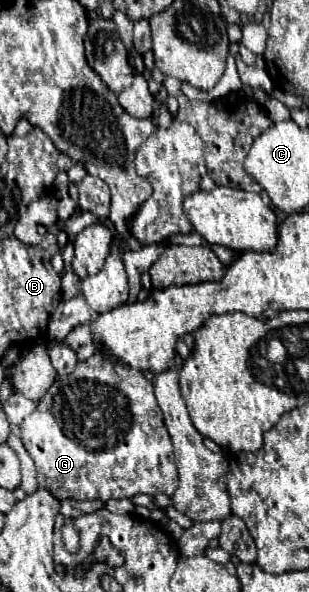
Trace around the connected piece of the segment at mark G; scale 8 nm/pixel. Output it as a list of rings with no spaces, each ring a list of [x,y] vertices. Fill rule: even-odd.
[[[101,352],[87,358],[87,360],[81,360],[69,376],[55,380],[55,384],[49,388],[49,392],[39,400],[37,408],[21,422],[21,442],[35,462],[39,488],[49,490],[57,500],[75,498],[75,500],[103,500],[103,502],[107,502],[111,498],[133,498],[137,494],[167,494],[167,496],[171,496],[177,488],[177,470],[173,464],[173,460],[175,460],[173,458],[173,444],[171,444],[171,438],[169,438],[167,428],[163,424],[163,412],[155,402],[151,382],[143,376],[141,370],[129,370],[129,366],[121,366],[121,362],[113,362],[113,358],[105,358],[105,354],[101,354]]]

